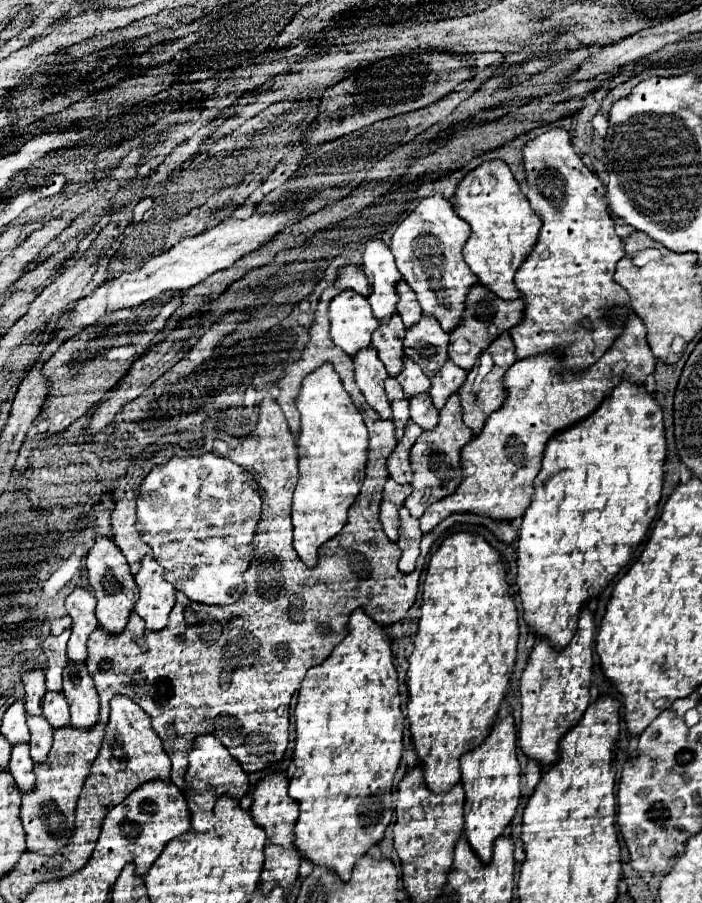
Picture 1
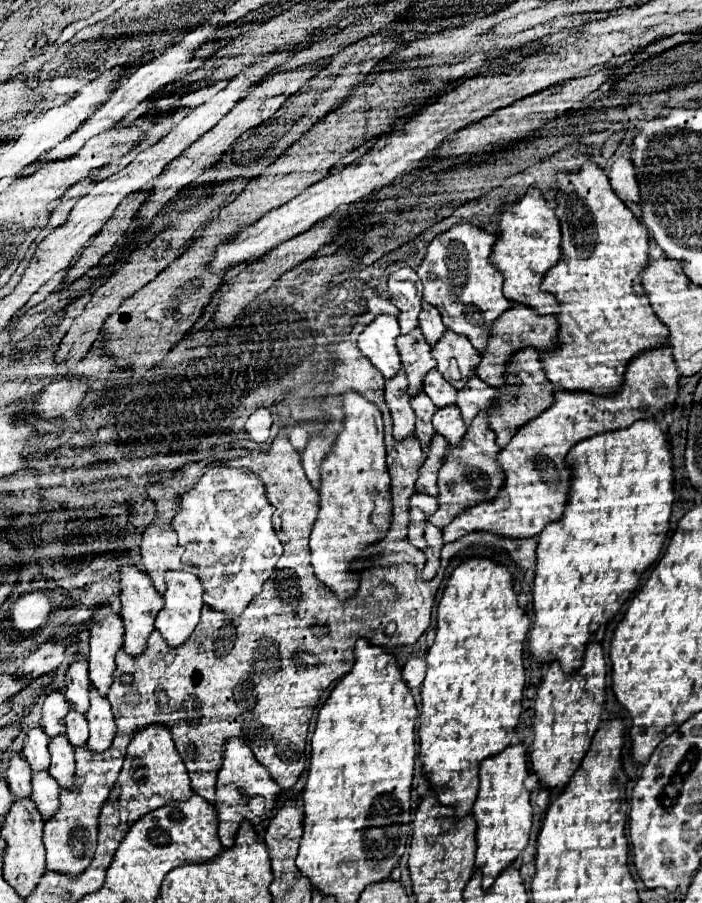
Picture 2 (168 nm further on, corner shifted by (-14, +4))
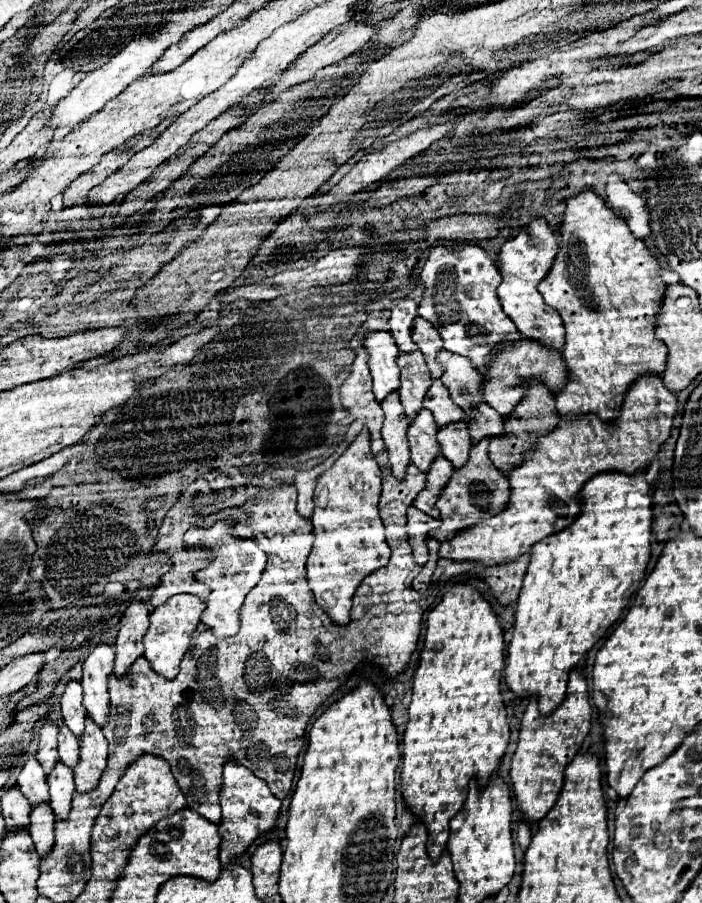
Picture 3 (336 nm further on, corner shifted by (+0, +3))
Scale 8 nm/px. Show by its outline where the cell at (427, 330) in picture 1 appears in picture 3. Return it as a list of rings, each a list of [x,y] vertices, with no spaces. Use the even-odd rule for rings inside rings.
[[[448,351],[438,353],[438,363],[442,363],[446,369],[442,375],[442,383],[450,389],[450,397],[456,401],[458,407],[462,407],[472,417],[474,409],[484,401],[482,373],[474,369],[468,357],[452,355]]]

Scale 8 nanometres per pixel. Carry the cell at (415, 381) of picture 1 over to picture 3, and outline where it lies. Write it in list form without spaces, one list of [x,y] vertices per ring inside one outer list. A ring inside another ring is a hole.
[[[436,379],[432,383],[432,387],[428,389],[424,407],[434,415],[438,427],[458,423],[464,419],[464,413],[460,413],[460,407],[450,399],[450,393],[448,393],[448,389],[444,389],[440,379]]]

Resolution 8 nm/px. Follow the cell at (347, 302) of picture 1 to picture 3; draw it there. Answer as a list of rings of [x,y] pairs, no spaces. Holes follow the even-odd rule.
[[[386,331],[368,333],[364,343],[370,353],[368,365],[374,377],[374,397],[380,403],[384,397],[388,397],[388,393],[400,389],[400,369],[396,365],[400,351],[396,349],[392,335]]]

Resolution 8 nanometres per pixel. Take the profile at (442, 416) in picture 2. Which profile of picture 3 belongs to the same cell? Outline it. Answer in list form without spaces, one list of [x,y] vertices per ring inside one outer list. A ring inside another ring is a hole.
[[[458,423],[458,425],[446,425],[438,431],[438,443],[442,449],[442,455],[458,469],[460,465],[464,465],[464,461],[468,461],[468,453],[472,447],[472,439],[468,433],[468,425],[466,423]]]

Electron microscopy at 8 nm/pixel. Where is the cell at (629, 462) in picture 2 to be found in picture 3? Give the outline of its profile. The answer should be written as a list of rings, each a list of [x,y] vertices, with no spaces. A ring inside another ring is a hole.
[[[598,473],[584,485],[580,501],[582,515],[570,527],[534,545],[530,553],[532,561],[516,605],[514,635],[508,645],[504,681],[516,699],[536,697],[542,715],[552,713],[564,701],[568,673],[578,667],[580,659],[608,633],[608,629],[622,617],[624,609],[630,607],[650,559],[652,497],[644,473]]]

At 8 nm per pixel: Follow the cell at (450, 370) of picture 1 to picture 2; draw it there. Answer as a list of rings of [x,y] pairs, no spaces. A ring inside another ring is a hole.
[[[470,376],[470,384],[466,384],[466,388],[462,388],[462,390],[458,390],[458,404],[456,404],[462,410],[462,420],[466,422],[466,426],[470,426],[472,418],[480,410],[490,408],[496,398],[498,398],[496,388],[490,388],[478,376]]]

